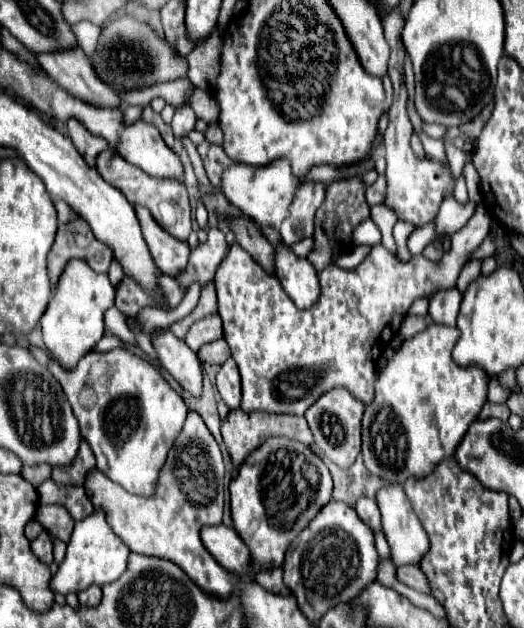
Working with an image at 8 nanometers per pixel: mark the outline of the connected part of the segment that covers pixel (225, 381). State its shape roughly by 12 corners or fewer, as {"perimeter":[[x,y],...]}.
{"perimeter":[[235,360],[221,364],[217,390],[229,408],[240,407],[241,378]]}

